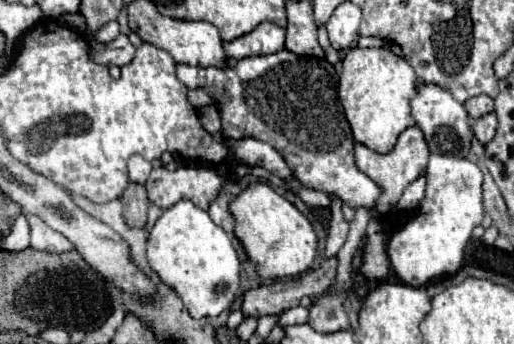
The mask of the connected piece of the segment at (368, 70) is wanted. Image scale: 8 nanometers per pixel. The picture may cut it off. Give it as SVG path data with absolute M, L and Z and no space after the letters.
M355 47L343 57L339 77L339 99L355 141L375 153L393 151L399 135L407 127L415 125L409 105L411 97L415 95L417 83L413 67L405 59L397 57L393 51Z

